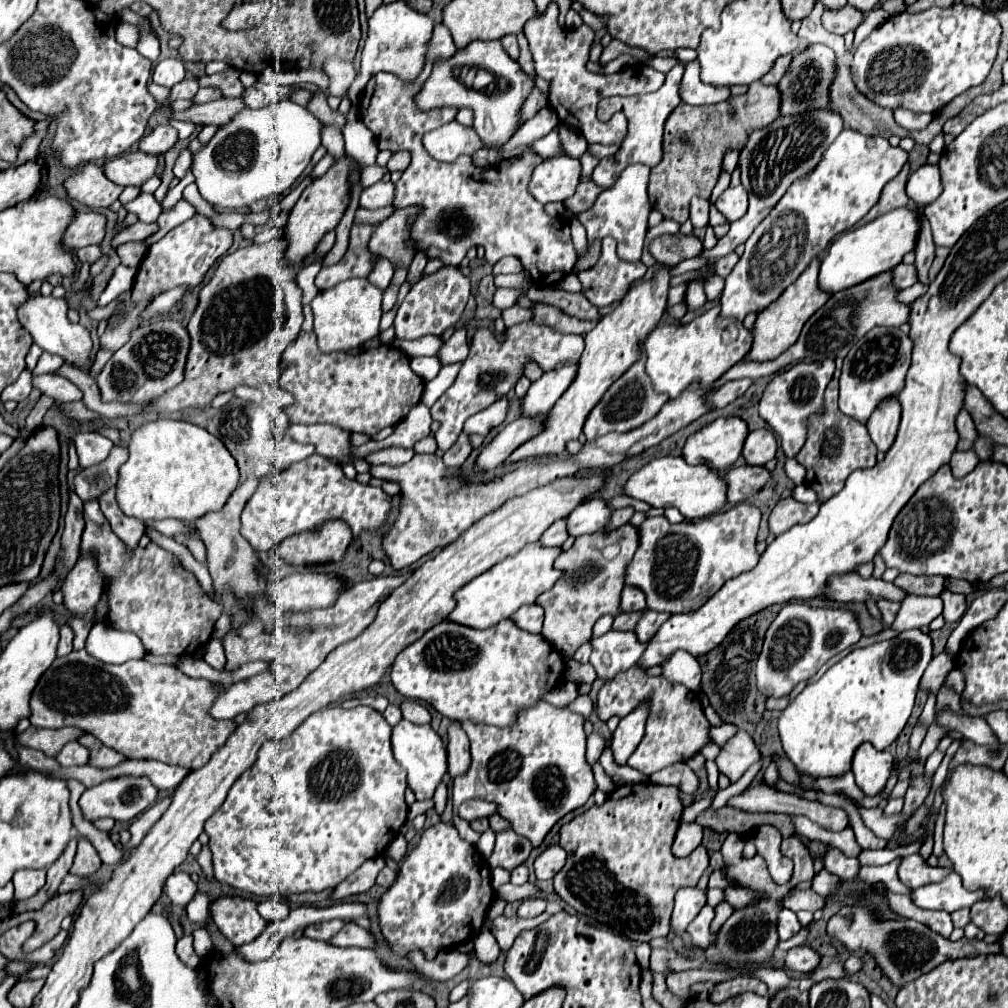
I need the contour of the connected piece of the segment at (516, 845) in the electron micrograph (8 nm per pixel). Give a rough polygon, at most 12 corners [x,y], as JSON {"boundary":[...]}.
{"boundary":[[512,829],[496,835],[490,867],[508,871],[522,865],[532,851],[526,837]]}

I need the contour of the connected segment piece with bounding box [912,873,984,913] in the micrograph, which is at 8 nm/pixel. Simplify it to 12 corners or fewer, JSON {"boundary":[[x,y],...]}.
{"boundary":[[958,873],[914,889],[922,909],[972,907],[984,889],[968,891]]}

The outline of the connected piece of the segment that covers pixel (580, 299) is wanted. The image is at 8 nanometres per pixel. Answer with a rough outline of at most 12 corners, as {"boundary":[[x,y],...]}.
{"boundary":[[530,287],[530,301],[556,305],[584,321],[600,319],[582,291]]}

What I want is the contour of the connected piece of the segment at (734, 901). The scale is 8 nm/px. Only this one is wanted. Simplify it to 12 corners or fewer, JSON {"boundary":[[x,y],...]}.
{"boundary":[[736,885],[726,887],[724,895],[734,909],[752,903],[754,895]]}

